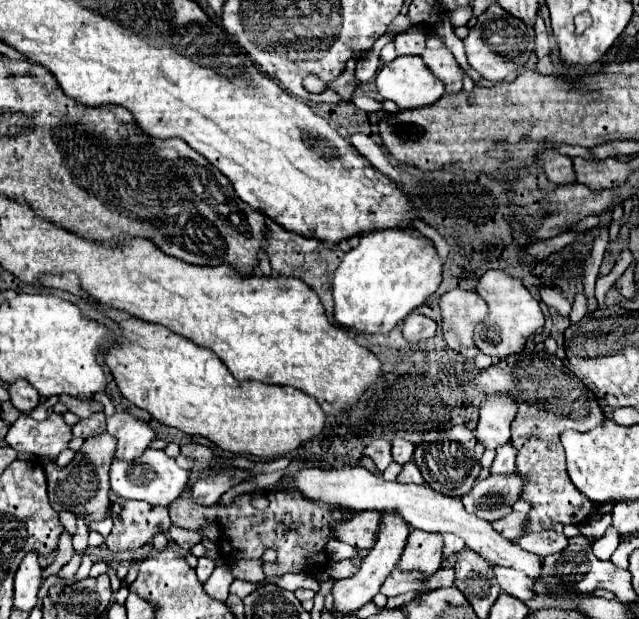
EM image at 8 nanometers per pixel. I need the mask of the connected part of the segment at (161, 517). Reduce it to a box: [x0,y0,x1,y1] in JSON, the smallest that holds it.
[105,498,171,552]

